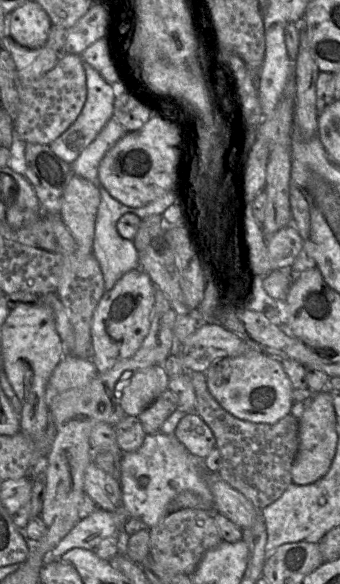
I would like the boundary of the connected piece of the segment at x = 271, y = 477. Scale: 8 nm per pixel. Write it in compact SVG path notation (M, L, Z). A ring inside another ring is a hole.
M187 370L195 390L195 412L212 430L216 446L221 454L221 465L217 471L219 478L240 492L259 510L275 502L292 484L291 469L299 448L299 420L289 414L275 424L253 423L241 420L227 412L211 395L206 383L205 372Z

